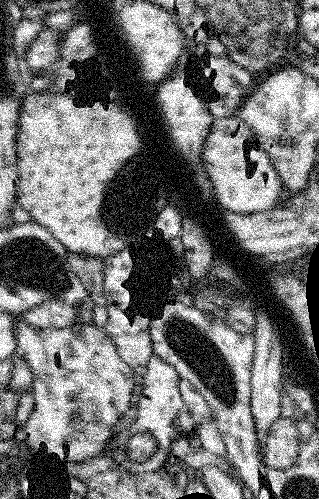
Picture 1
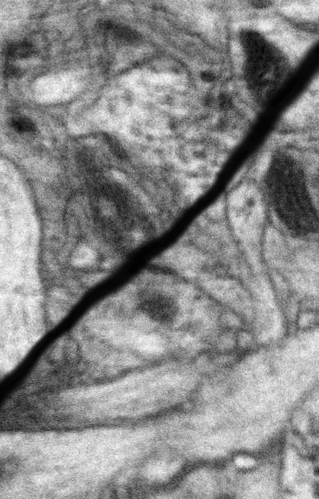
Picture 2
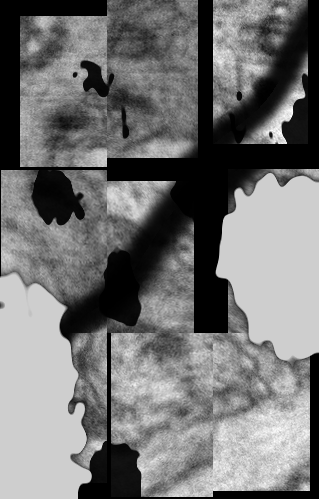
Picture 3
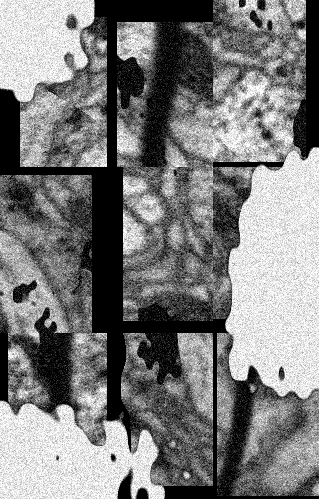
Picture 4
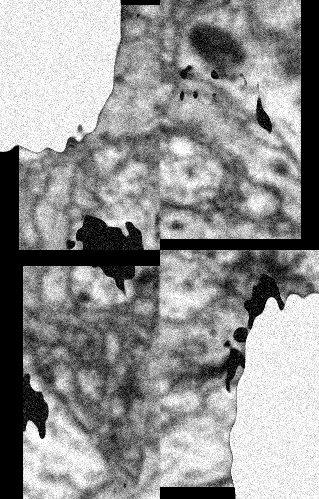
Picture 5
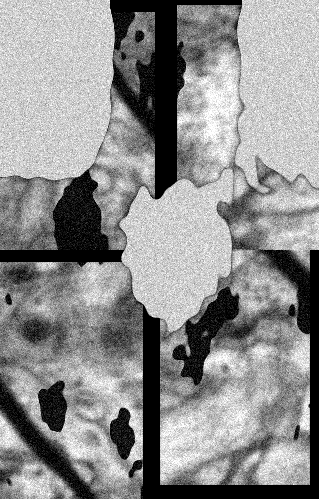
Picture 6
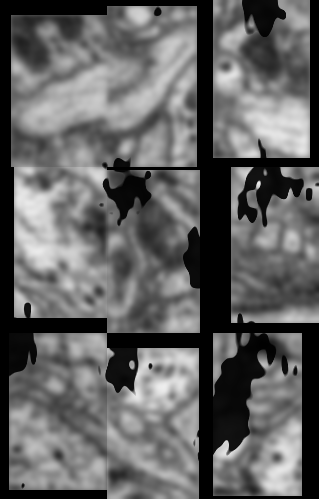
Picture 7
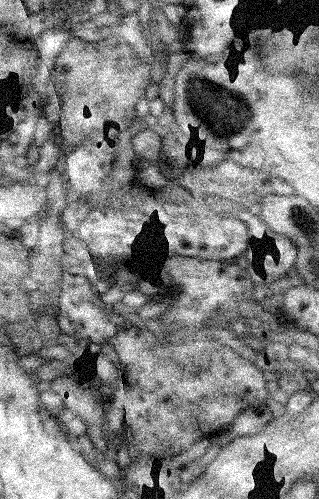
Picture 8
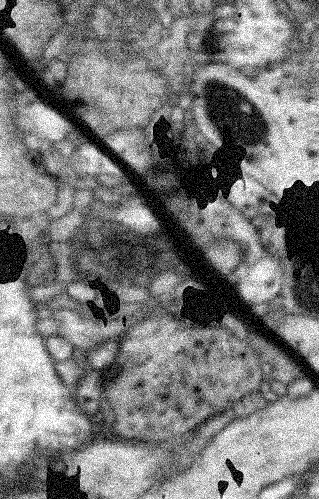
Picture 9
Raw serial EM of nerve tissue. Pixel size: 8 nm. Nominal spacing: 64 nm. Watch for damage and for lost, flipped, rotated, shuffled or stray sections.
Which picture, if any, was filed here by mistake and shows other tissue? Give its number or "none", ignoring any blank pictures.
1

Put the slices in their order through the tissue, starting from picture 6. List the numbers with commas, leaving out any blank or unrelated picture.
6, 5, 8, 9, 3, 2, 4, 7

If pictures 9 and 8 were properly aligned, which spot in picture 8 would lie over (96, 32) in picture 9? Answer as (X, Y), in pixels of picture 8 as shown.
(68, 23)

